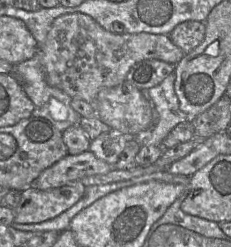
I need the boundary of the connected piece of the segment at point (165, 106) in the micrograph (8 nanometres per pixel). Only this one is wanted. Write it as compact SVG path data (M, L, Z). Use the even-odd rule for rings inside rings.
M171 73L159 85L145 91L156 113L156 122L135 136L127 136L127 140L134 139L140 146L161 146L176 125L188 120L188 116L179 108L174 83L175 75Z

